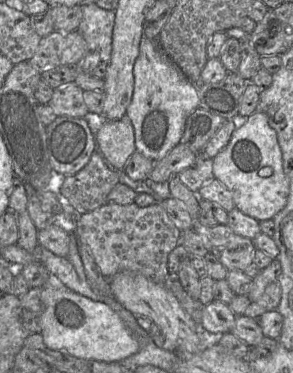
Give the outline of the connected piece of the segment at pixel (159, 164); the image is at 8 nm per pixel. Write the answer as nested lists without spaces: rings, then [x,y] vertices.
[[[178,143],[164,158],[155,162],[149,179],[154,182],[169,181],[191,166],[196,159],[196,154],[188,145]]]

